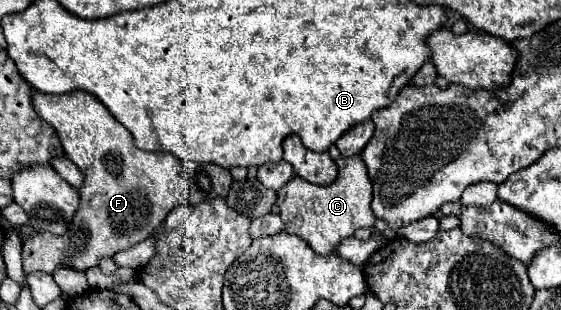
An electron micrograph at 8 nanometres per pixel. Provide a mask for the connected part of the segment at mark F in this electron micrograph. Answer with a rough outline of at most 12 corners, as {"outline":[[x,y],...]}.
{"outline":[[86,90],[38,116],[84,172],[66,236],[24,242],[24,276],[84,272],[188,196],[182,160],[140,150]]}

